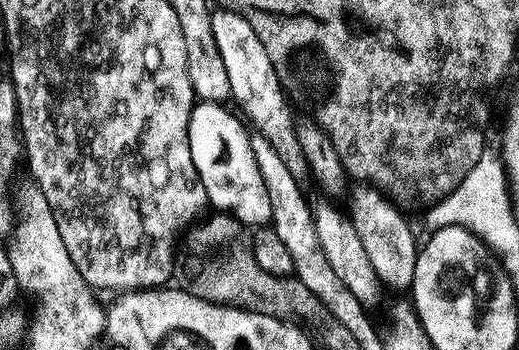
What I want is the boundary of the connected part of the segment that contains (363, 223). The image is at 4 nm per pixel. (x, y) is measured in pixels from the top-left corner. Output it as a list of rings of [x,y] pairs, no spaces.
[[[359,186],[350,193],[349,219],[355,227],[355,235],[361,238],[361,246],[365,246],[365,254],[369,254],[369,262],[373,270],[377,270],[377,278],[384,289],[392,288],[395,292],[406,293],[413,282],[413,274],[417,266],[419,248],[415,244],[415,236],[409,225],[403,221],[404,216],[377,188]]]

